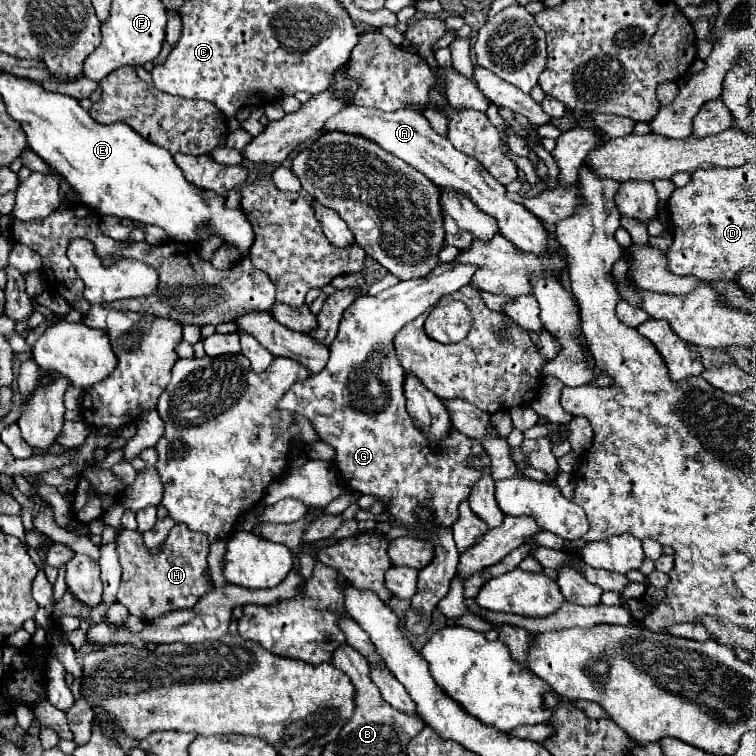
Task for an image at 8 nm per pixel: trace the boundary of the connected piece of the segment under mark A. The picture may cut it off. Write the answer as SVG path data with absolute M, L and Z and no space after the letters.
M346 106L340 112L336 112L332 118L326 120L324 132L334 132L334 130L362 136L362 138L378 144L386 152L402 158L404 162L408 162L410 166L420 170L422 174L426 174L426 178L430 178L436 186L456 188L456 190L468 194L470 200L482 212L486 212L486 214L490 214L490 216L494 216L498 220L498 232L508 242L512 242L516 246L516 250L526 252L526 254L536 254L536 256L550 254L548 242L546 242L548 232L542 226L542 222L530 210L526 210L522 204L512 202L504 192L506 188L500 182L496 182L488 174L488 170L484 170L480 166L480 162L476 162L472 156L460 154L446 138L436 134L432 130L430 122L420 112L414 112L414 110L380 112L376 108Z

